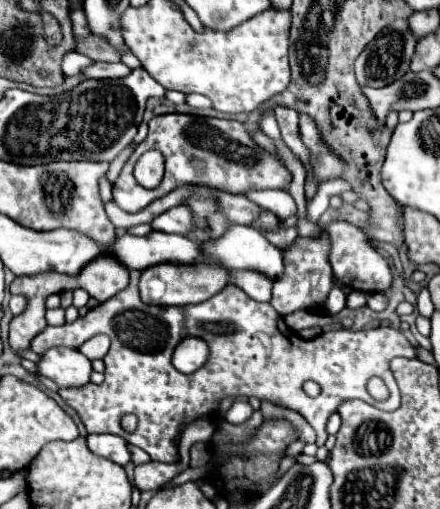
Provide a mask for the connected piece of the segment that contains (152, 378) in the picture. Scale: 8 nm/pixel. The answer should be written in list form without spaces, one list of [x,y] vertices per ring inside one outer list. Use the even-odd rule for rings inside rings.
[[[130,270],[130,280],[132,280],[130,288],[124,288],[122,292],[118,292],[118,296],[112,296],[110,300],[88,310],[88,314],[84,318],[78,318],[72,324],[46,326],[30,342],[30,348],[36,354],[40,354],[40,352],[44,352],[46,346],[78,348],[78,346],[82,346],[82,342],[90,340],[96,334],[110,336],[112,344],[110,344],[108,354],[104,356],[104,364],[106,364],[104,382],[100,385],[89,382],[79,388],[59,389],[60,396],[65,402],[68,402],[68,406],[72,406],[80,414],[88,434],[100,434],[100,432],[118,434],[124,440],[128,440],[130,444],[148,452],[150,458],[156,462],[178,462],[178,458],[180,458],[178,456],[178,442],[180,442],[182,430],[198,418],[210,418],[218,410],[218,404],[224,398],[254,396],[260,402],[268,400],[276,406],[298,412],[314,428],[316,446],[324,446],[324,442],[328,438],[326,436],[326,420],[332,412],[336,412],[336,408],[340,406],[340,400],[360,398],[360,400],[376,406],[378,410],[396,410],[400,406],[400,390],[398,390],[396,380],[394,380],[388,366],[390,366],[390,360],[396,356],[416,358],[416,348],[404,338],[404,334],[400,330],[390,328],[390,326],[382,326],[382,328],[374,328],[374,330],[360,330],[360,332],[342,328],[342,330],[334,330],[334,332],[324,332],[324,334],[316,336],[314,340],[304,340],[304,338],[298,338],[298,334],[292,332],[284,324],[284,318],[280,318],[280,314],[274,312],[274,308],[270,304],[258,304],[256,300],[250,300],[244,292],[238,292],[238,288],[230,288],[230,286],[226,286],[214,298],[208,298],[206,302],[192,304],[192,306],[166,306],[166,308],[148,306],[138,296],[138,274],[141,272]],[[186,336],[198,336],[198,338],[206,340],[208,352],[210,352],[204,366],[192,374],[182,374],[172,366],[172,352],[174,352],[176,344],[180,340],[184,340]],[[372,376],[378,376],[384,380],[384,384],[390,390],[388,400],[378,402],[368,394],[366,382]],[[306,380],[314,380],[320,386],[320,394],[316,398],[310,398],[302,390],[302,384]],[[124,414],[134,414],[138,418],[138,426],[134,432],[126,432],[122,428],[120,420]]]

